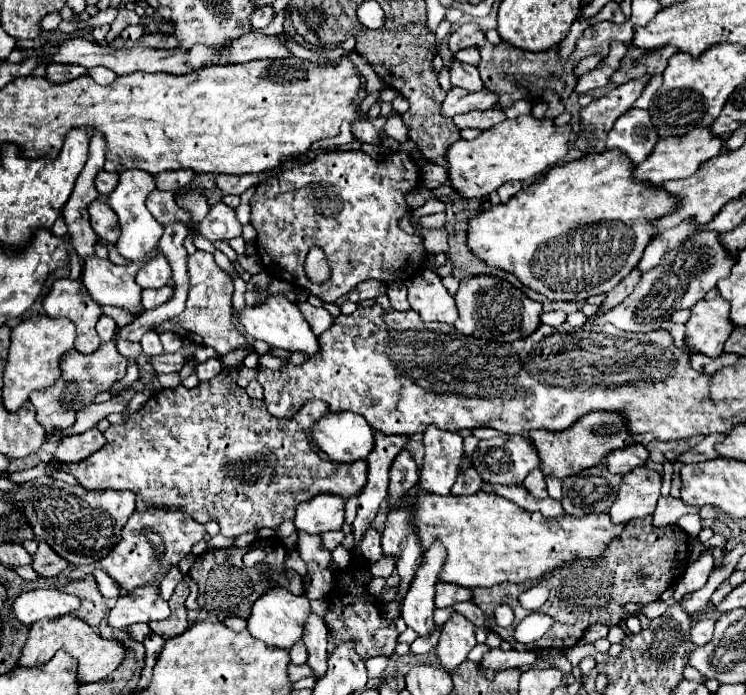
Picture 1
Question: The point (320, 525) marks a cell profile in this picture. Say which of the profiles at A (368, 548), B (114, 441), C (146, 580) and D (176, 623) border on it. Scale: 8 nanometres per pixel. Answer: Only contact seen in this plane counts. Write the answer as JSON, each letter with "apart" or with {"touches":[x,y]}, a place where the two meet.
{"A":"apart","B":{"touches":[315,496]},"C":"apart","D":"apart"}

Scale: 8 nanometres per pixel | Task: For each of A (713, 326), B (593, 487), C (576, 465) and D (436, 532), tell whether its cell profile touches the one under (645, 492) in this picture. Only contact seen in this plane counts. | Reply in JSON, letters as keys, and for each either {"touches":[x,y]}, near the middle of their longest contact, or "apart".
{"A":"apart","B":{"touches":[616,494]},"C":"apart","D":{"touches":[611,519]}}

